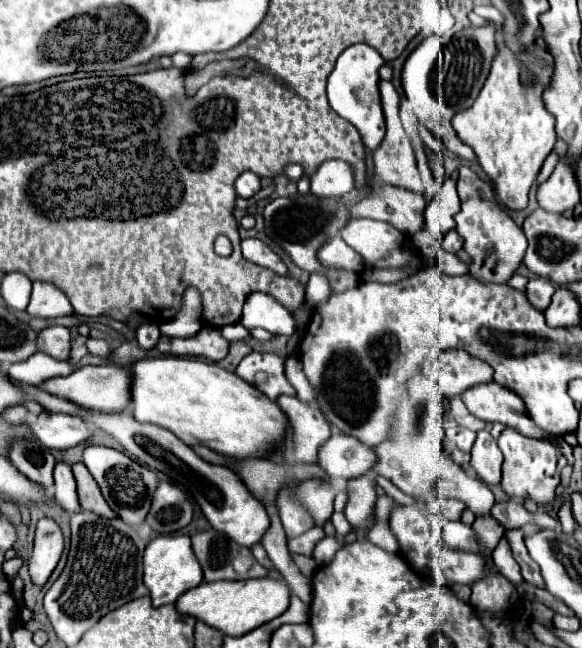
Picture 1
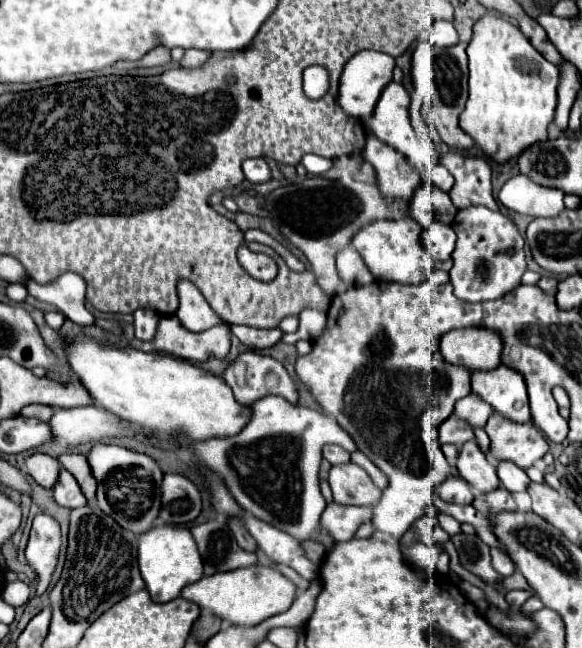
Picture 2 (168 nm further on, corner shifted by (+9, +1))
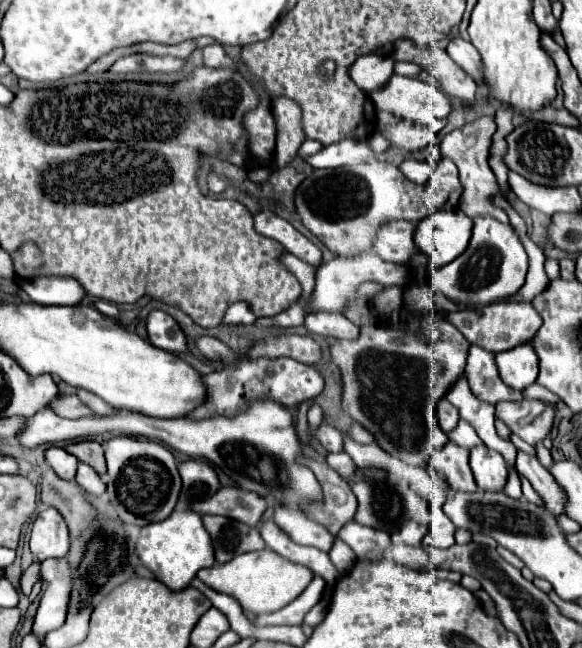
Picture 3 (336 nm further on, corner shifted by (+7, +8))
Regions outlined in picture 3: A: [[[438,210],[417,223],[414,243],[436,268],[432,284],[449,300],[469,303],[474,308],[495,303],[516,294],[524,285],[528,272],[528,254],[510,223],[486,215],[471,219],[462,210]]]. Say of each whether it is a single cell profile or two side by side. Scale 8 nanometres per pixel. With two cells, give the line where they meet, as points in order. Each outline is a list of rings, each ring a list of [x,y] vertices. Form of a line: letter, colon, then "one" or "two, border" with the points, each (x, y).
A: two, border (473, 219), (471, 234), (465, 248), (451, 261), (436, 268)

